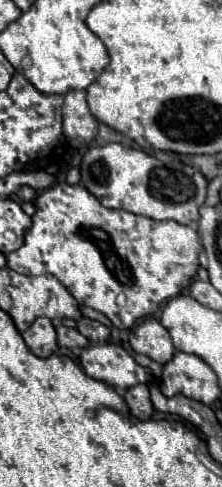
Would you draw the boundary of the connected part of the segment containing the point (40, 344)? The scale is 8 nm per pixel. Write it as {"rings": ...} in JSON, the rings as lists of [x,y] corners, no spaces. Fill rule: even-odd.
{"rings":[[[47,317],[35,319],[33,325],[27,331],[23,331],[21,335],[23,335],[27,347],[31,349],[31,353],[37,357],[49,357],[59,351],[57,333],[53,329],[51,319],[47,319]]]}

